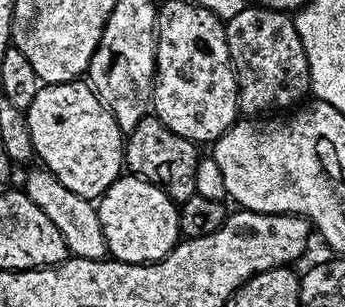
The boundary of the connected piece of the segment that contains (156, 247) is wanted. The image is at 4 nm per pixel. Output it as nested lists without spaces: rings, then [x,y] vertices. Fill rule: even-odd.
[[[135,175],[118,177],[96,204],[108,254],[121,262],[159,262],[179,242],[178,204]]]

